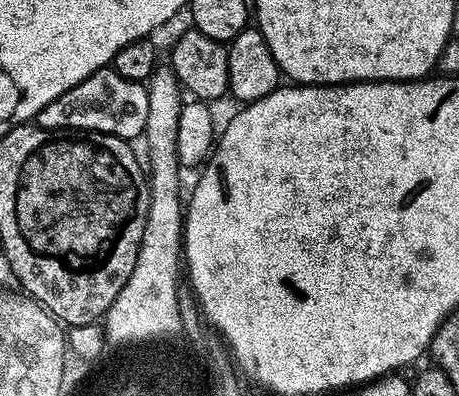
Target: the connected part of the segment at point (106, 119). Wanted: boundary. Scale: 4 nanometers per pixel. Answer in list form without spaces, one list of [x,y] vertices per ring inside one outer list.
[[[107,67],[88,75],[76,87],[64,91],[48,107],[38,112],[36,124],[42,129],[107,133],[121,141],[133,142],[141,138],[148,120],[149,91],[140,81],[124,79],[113,67]]]

